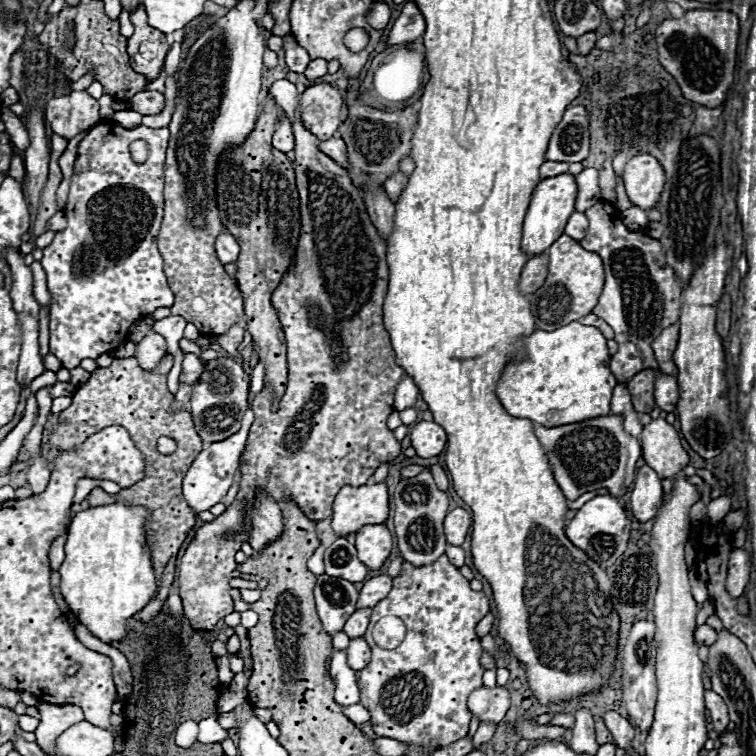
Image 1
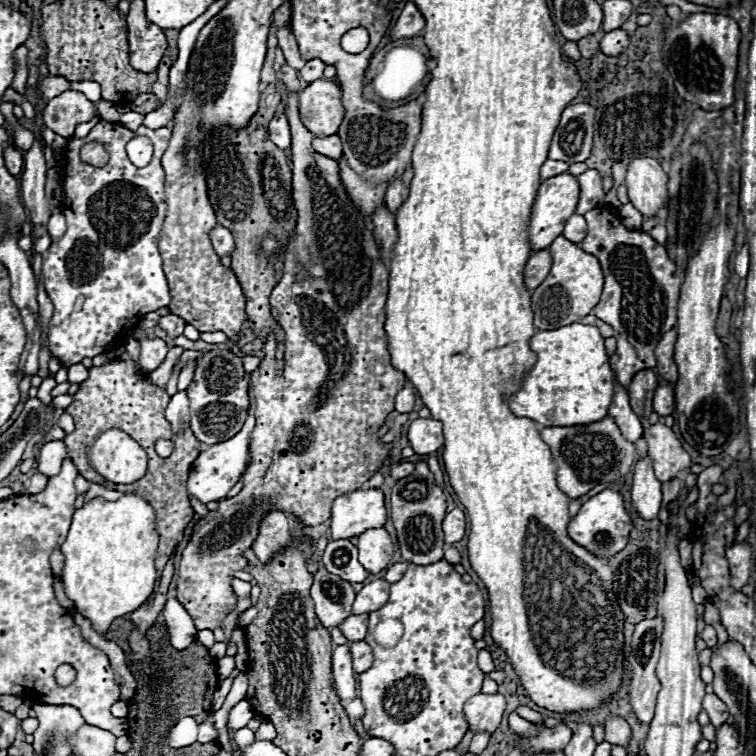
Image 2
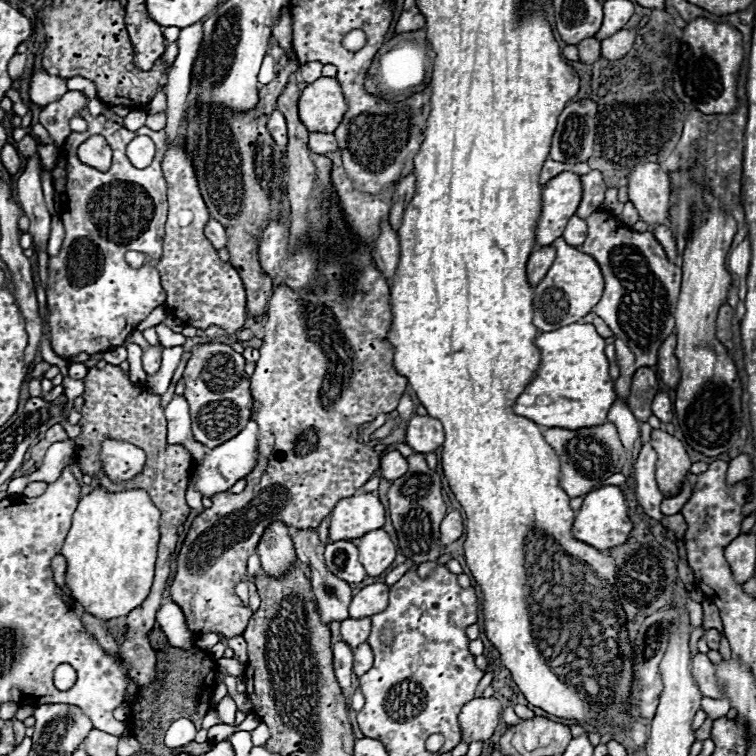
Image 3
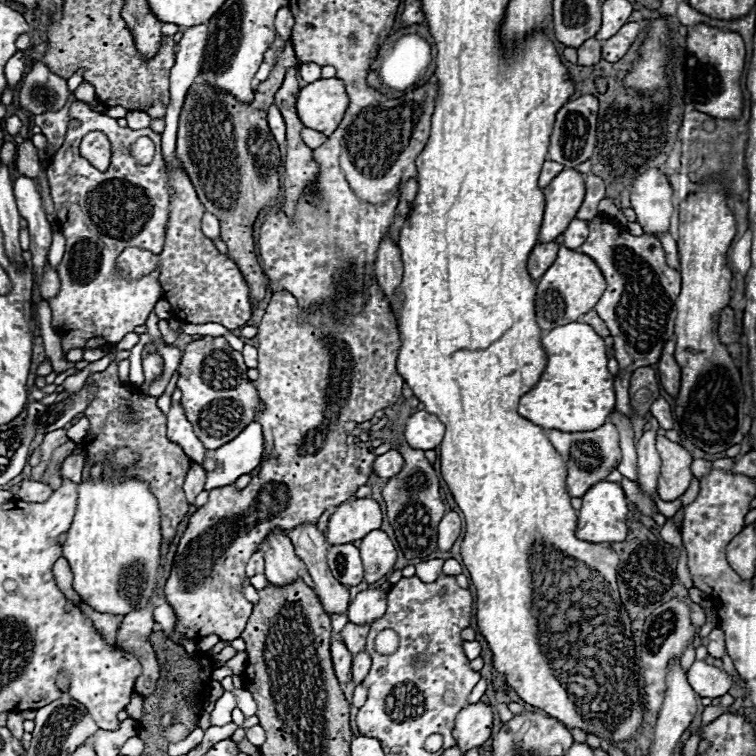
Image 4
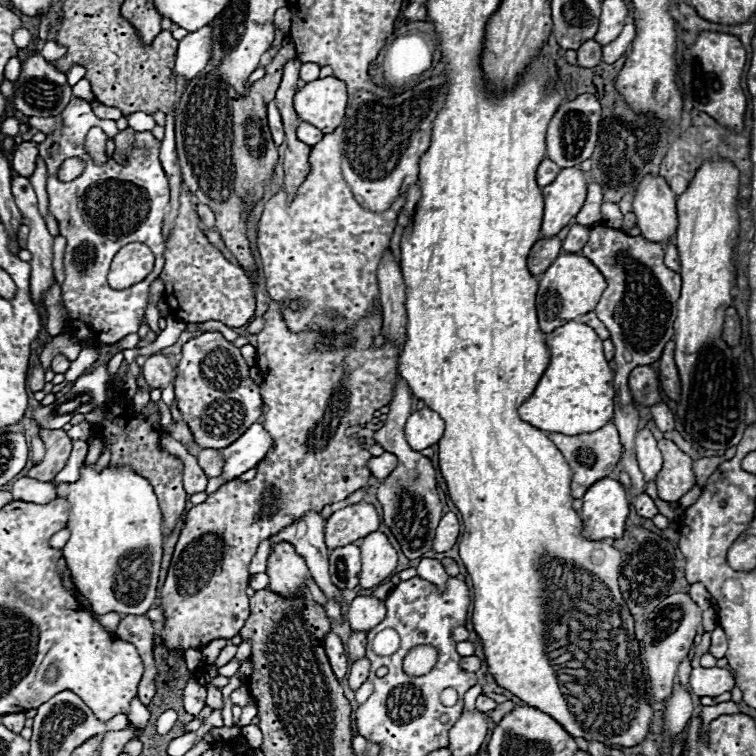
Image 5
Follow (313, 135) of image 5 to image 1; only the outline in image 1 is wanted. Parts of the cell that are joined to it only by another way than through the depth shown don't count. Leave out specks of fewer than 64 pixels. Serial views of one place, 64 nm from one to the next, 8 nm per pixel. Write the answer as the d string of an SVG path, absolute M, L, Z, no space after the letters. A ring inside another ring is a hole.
M330 138L330 140L324 140L318 144L318 148L322 152L326 152L338 166L342 168L348 168L350 166L350 160L348 160L348 150L346 150L346 144L342 138Z

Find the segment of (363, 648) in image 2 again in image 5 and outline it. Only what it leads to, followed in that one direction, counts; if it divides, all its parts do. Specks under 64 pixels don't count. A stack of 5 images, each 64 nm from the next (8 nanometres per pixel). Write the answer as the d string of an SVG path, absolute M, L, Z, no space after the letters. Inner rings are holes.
M364 656L364 658L358 658L352 662L350 666L350 674L348 674L348 682L350 682L350 688L356 690L366 678L368 678L368 672L370 672L370 660Z

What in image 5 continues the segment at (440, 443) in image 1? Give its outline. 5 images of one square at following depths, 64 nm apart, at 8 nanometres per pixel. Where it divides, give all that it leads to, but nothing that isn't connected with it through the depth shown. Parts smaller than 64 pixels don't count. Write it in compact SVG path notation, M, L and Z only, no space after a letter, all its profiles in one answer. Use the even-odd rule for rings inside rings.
M422 408L410 414L406 422L406 440L414 450L424 450L438 444L442 434L444 434L444 420L430 408Z

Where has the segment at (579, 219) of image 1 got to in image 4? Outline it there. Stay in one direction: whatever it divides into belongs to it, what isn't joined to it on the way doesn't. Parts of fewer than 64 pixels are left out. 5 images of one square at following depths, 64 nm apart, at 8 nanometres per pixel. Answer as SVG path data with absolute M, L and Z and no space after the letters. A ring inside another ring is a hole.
M574 218L570 222L570 226L566 228L566 232L564 232L564 244L568 248L572 248L572 250L580 248L582 246L582 240L586 240L586 232L588 232L588 224L584 220Z

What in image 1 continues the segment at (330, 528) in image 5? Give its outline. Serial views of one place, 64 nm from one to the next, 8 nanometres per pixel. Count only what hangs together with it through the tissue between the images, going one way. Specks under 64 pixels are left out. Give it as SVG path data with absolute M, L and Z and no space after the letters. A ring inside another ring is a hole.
M386 482L344 486L334 500L332 528L338 536L358 532L362 524L382 524L388 518Z

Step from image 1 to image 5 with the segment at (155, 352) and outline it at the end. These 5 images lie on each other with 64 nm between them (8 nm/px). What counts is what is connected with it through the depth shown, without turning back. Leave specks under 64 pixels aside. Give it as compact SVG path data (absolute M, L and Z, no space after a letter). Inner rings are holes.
M154 354L146 358L142 366L142 374L146 378L146 384L152 388L166 388L176 378L176 370L174 366L168 364L166 354Z

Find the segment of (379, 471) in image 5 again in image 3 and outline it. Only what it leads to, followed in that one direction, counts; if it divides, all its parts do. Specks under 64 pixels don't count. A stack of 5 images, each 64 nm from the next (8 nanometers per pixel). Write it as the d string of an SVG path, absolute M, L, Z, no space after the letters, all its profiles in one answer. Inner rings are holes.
M394 450L394 452L388 452L382 456L380 468L382 468L384 478L396 480L398 476L404 476L408 472L408 462L402 458L402 454L398 450Z

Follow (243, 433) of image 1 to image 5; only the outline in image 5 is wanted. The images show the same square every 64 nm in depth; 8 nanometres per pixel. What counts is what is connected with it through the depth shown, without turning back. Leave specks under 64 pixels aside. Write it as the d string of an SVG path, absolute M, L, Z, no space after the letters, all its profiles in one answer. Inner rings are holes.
M252 424L238 440L234 440L230 446L220 450L220 456L224 460L224 468L222 474L216 478L208 480L208 488L206 494L216 492L218 486L222 486L224 482L230 482L234 478L238 478L240 474L256 468L260 464L260 460L266 456L266 452L270 450L270 434L262 428L262 424Z

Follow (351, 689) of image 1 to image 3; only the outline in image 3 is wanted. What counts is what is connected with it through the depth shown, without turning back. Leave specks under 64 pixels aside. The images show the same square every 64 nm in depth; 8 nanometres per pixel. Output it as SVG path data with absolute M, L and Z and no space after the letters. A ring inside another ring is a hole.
M346 642L334 644L334 672L344 694L352 688L352 648Z

